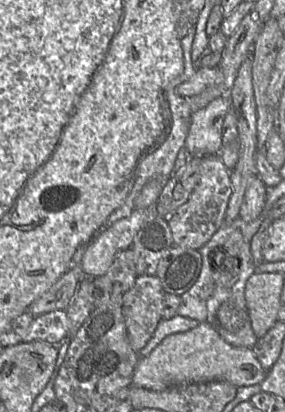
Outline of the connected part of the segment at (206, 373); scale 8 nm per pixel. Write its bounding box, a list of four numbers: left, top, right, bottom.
[132,321,267,391]

